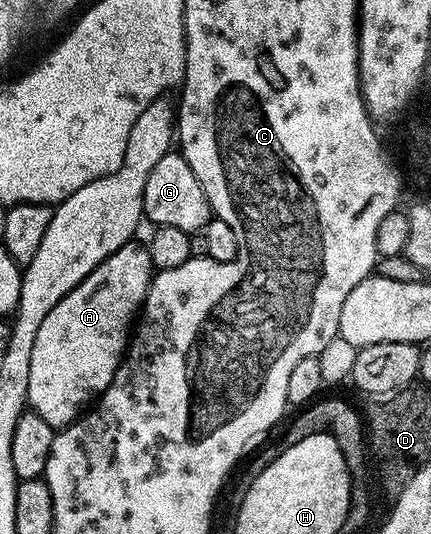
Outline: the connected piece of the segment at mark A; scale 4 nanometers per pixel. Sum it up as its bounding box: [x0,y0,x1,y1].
[27,242,154,430]

